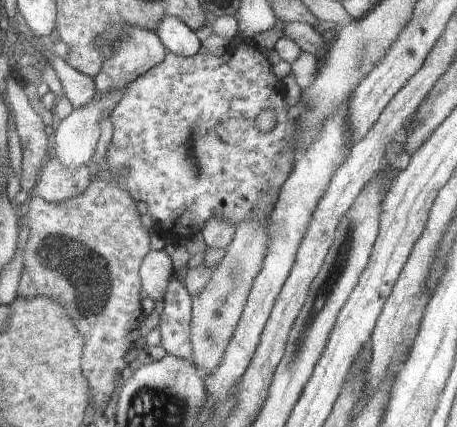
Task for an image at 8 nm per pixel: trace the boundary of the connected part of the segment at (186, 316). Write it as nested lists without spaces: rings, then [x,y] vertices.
[[[171,279],[164,292],[159,330],[161,346],[170,355],[193,362],[190,331],[193,327],[193,300],[185,282]]]

